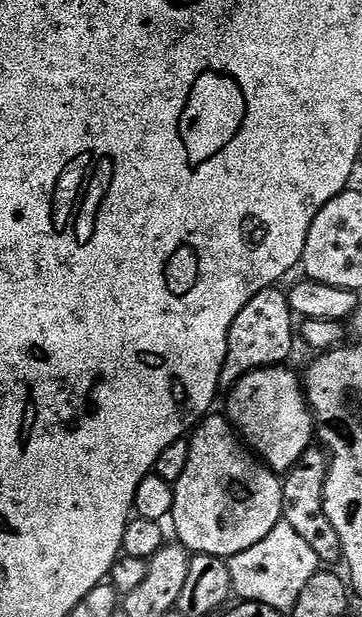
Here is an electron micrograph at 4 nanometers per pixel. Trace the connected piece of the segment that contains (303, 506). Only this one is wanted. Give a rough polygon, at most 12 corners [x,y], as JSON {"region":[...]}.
{"region":[[313,446],[283,477],[284,515],[321,565],[344,559],[324,513],[329,458]]}

